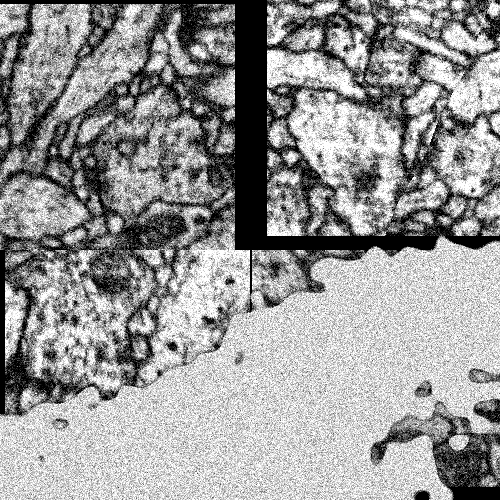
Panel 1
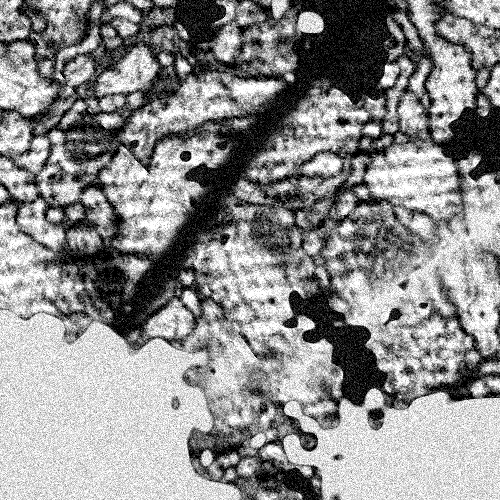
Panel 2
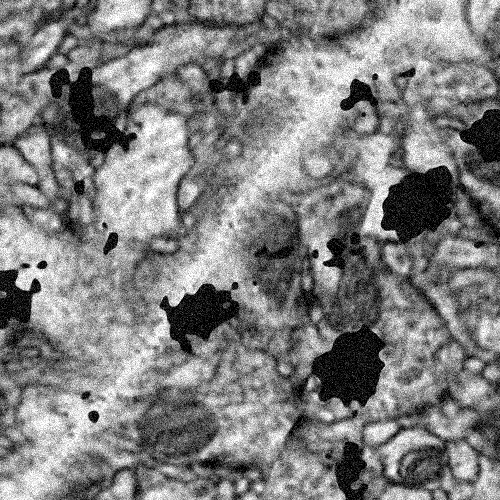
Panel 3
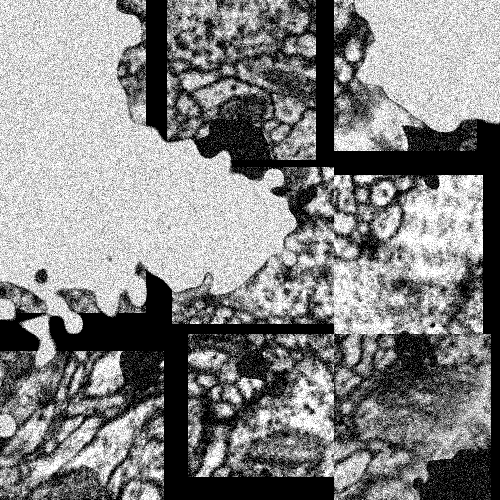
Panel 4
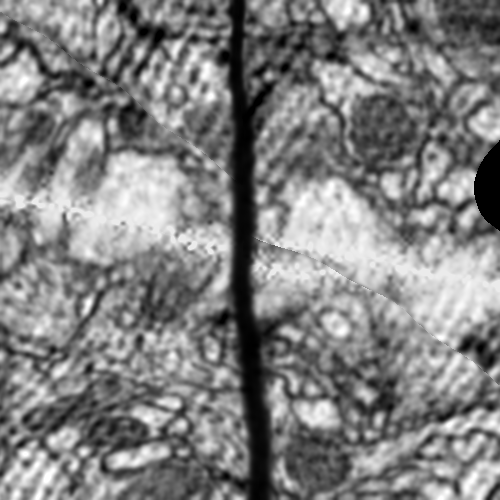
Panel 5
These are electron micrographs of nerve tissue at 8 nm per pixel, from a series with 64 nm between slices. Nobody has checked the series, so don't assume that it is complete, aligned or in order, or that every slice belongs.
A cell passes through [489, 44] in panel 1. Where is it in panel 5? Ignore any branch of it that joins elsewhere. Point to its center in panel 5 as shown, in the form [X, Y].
[344, 8]

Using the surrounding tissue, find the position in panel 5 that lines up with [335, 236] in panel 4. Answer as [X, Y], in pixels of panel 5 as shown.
[436, 232]

